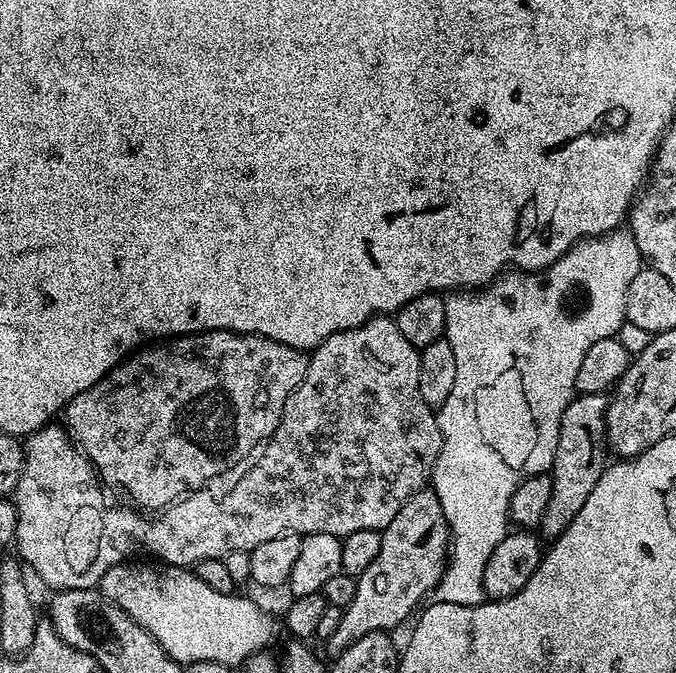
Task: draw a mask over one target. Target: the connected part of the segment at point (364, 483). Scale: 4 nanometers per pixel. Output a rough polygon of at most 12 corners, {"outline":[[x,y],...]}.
{"outline":[[391,315],[330,334],[221,496],[108,504],[22,444],[14,548],[56,592],[288,532],[383,530],[442,446]]}

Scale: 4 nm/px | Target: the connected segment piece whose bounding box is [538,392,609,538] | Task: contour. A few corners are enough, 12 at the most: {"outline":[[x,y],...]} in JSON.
{"outline":[[609,397],[562,414],[541,537],[562,535],[606,467]]}

